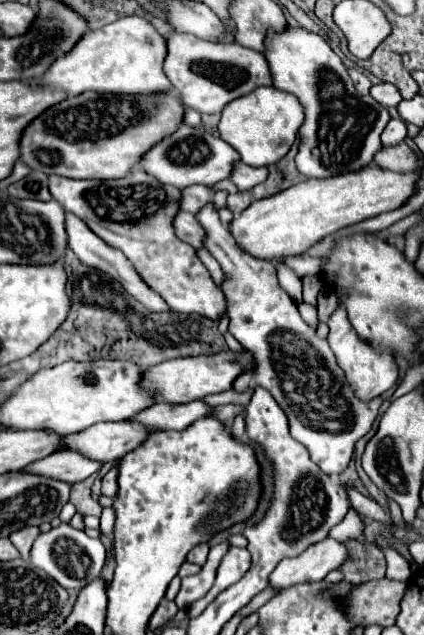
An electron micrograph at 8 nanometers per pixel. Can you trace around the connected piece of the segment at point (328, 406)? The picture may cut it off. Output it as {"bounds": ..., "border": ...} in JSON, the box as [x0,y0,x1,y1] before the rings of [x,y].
{"bounds":[196,203,382,475],"border":[[[206,203],[198,211],[196,219],[206,231],[206,237],[204,237],[206,249],[214,255],[214,259],[222,267],[222,273],[224,273],[222,291],[228,297],[228,303],[230,303],[230,307],[228,307],[230,333],[252,355],[256,385],[262,385],[264,389],[268,389],[274,395],[276,403],[282,407],[282,411],[288,417],[292,437],[308,449],[310,459],[324,473],[340,475],[352,459],[356,441],[370,431],[374,419],[378,417],[378,409],[382,405],[382,399],[374,397],[370,401],[362,401],[362,399],[356,397],[356,393],[354,393],[350,381],[346,379],[344,371],[340,369],[328,341],[316,335],[316,329],[300,317],[296,301],[280,287],[278,277],[276,277],[276,263],[258,261],[258,259],[246,255],[246,251],[238,249],[236,241],[232,241],[228,229],[226,229],[226,225],[222,225],[222,221],[218,217],[218,211],[214,209],[214,203]]]}

